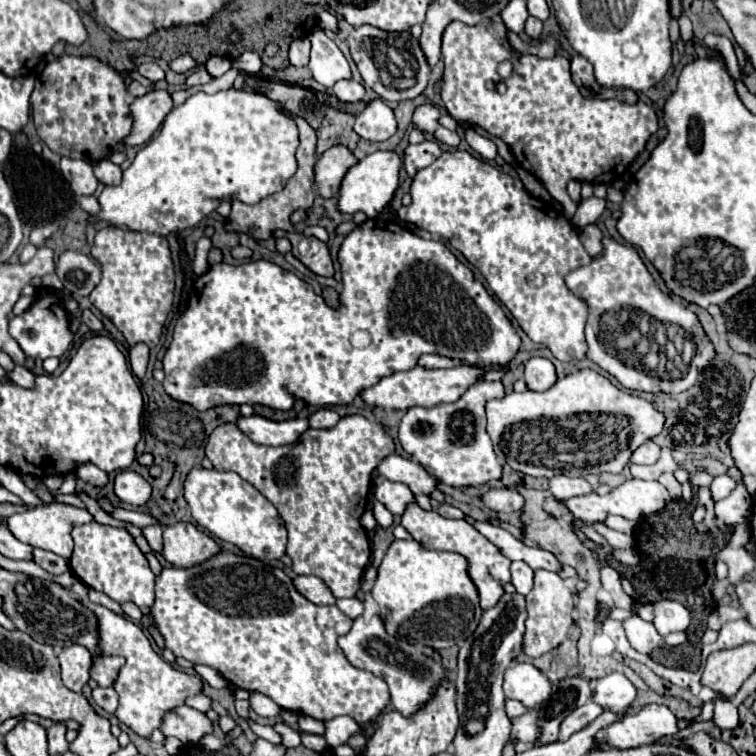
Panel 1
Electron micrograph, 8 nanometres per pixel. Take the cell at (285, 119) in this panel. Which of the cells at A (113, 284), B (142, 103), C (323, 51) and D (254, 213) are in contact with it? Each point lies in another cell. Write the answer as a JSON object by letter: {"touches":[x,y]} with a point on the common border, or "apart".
{"A":{"touches":[136,231]},"B":{"touches":[158,129]},"C":"apart","D":{"touches":[286,181]}}

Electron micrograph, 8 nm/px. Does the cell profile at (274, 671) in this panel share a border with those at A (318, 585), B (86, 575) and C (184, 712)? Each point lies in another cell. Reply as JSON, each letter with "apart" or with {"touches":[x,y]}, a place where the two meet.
{"A":{"touches":[309,599]},"B":{"touches":[154,595]},"C":"apart"}

